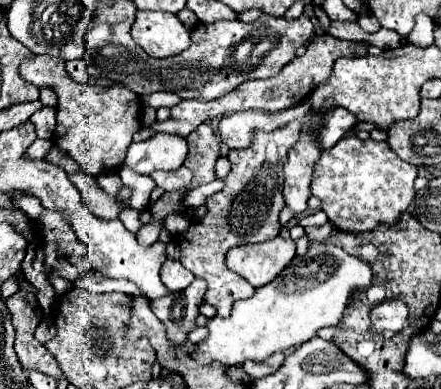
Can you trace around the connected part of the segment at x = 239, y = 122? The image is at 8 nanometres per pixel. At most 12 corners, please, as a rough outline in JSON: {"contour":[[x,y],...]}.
{"contour":[[305,102],[276,112],[237,111],[219,121],[217,133],[229,149],[249,147],[253,131],[269,133],[302,119]]}

